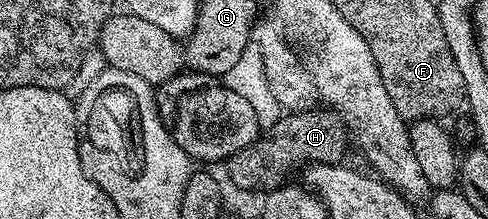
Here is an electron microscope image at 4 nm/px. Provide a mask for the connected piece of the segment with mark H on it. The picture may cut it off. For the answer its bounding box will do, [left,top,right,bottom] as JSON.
[227,109,350,192]

